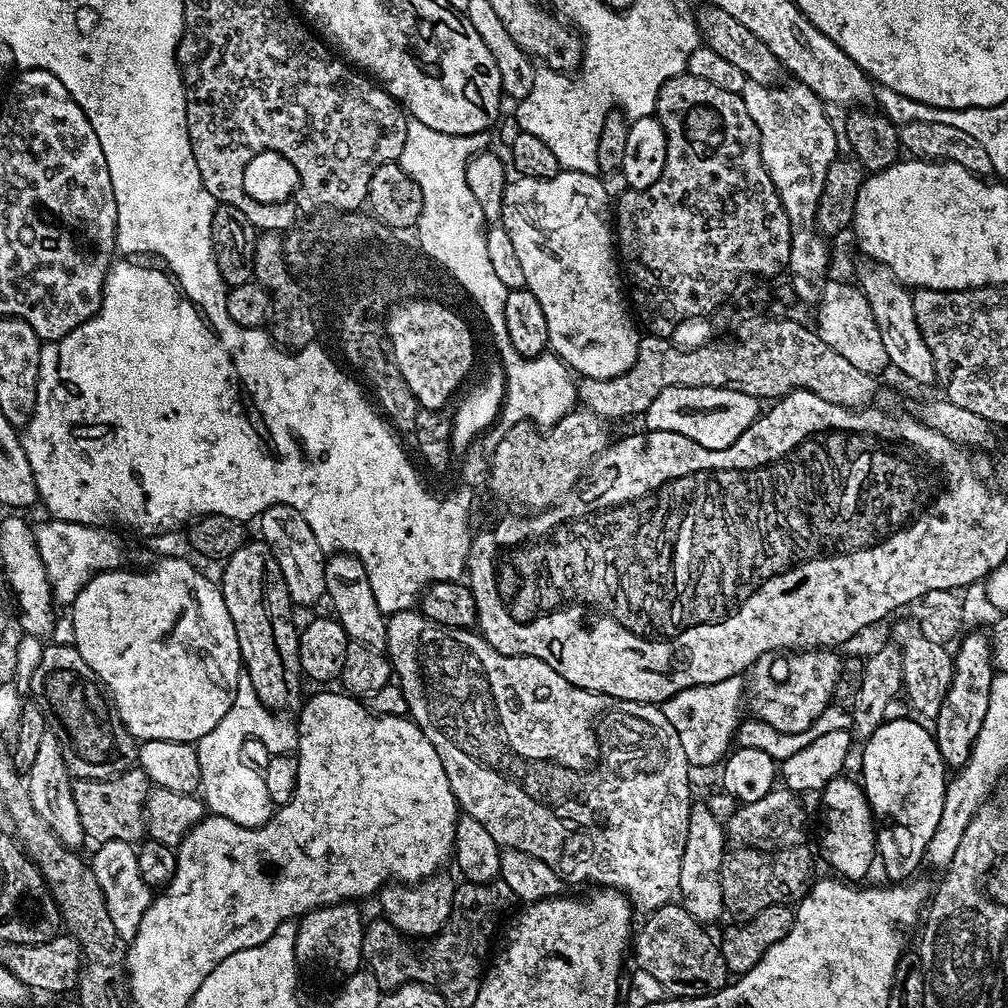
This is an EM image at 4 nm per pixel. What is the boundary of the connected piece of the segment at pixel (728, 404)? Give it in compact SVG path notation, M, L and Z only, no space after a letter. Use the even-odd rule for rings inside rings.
M667 388L650 402L642 417L643 427L650 432L673 432L682 434L697 449L722 450L728 448L734 442L738 442L741 434L751 426L756 417L761 415L762 404L759 399L750 394L742 394L738 390L726 390L725 388Z

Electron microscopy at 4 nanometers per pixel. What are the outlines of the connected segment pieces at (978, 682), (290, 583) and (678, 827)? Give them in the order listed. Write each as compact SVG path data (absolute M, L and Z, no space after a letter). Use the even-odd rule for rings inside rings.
M980 630L967 634L969 636L954 648L953 680L934 719L936 745L945 765L952 770L963 768L972 754L978 730L982 730L982 718L986 718L986 706L990 706L990 686L994 675L991 639Z
M285 504L270 506L260 517L259 534L269 550L274 554L278 566L282 570L282 578L286 578L286 590L290 594L293 605L316 604L326 596L326 574L324 565L326 553L318 546L318 538L314 538L314 530L310 530L310 522L302 518L298 510Z
M418 610L391 613L386 623L386 655L392 662L395 679L400 679L399 695L408 703L410 719L420 727L422 734L426 734L426 738L430 738L434 750L438 750L438 758L442 758L450 790L461 813L476 818L486 826L487 833L501 849L517 848L520 852L546 862L546 866L550 866L550 870L554 870L569 885L592 884L588 886L615 888L627 896L629 904L637 913L652 912L669 903L679 893L682 850L686 850L686 834L694 797L688 785L690 765L686 750L682 750L682 742L678 742L678 733L674 731L674 726L670 726L663 707L582 690L566 682L558 670L546 666L546 662L538 658L507 656L494 650L494 646L487 644L483 636L475 631L436 624Z

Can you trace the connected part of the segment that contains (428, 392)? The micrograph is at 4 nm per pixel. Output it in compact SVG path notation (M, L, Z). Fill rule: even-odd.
M425 304L411 305L406 310L396 312L392 317L391 329L392 338L396 343L397 360L400 360L404 375L423 401L422 409L443 409L443 404L459 390L460 383L467 378L472 363L478 360L478 354L469 348L469 337L472 333L465 331L464 324L449 315L449 312L445 312L443 308Z

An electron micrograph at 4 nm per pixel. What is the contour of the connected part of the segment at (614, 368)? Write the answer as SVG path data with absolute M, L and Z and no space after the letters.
M561 170L554 178L545 180L520 176L504 189L499 223L506 234L510 234L510 242L514 242L514 251L518 253L522 271L526 274L527 288L532 291L534 298L538 298L546 313L549 349L573 373L605 380L634 366L642 336L636 333L638 324L626 303L625 293L624 296L620 293L622 268L618 263L608 188L603 182L599 175L567 170Z

